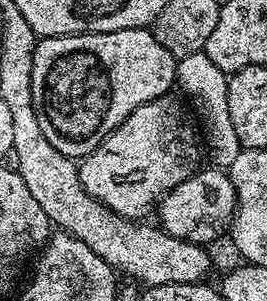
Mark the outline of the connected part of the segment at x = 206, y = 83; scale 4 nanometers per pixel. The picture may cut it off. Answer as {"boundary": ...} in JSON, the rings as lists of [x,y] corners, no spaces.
{"boundary":[[[203,51],[181,57],[176,64],[177,87],[182,87],[181,95],[188,104],[190,99],[189,107],[198,111],[202,119],[200,132],[204,137],[204,148],[210,151],[209,163],[219,170],[229,170],[232,162],[236,162],[236,154],[243,150],[240,138],[236,138],[236,130],[232,127],[232,118],[228,115],[227,79],[227,73],[222,72],[220,66],[216,66],[216,62],[212,62],[212,58],[208,58]]]}

